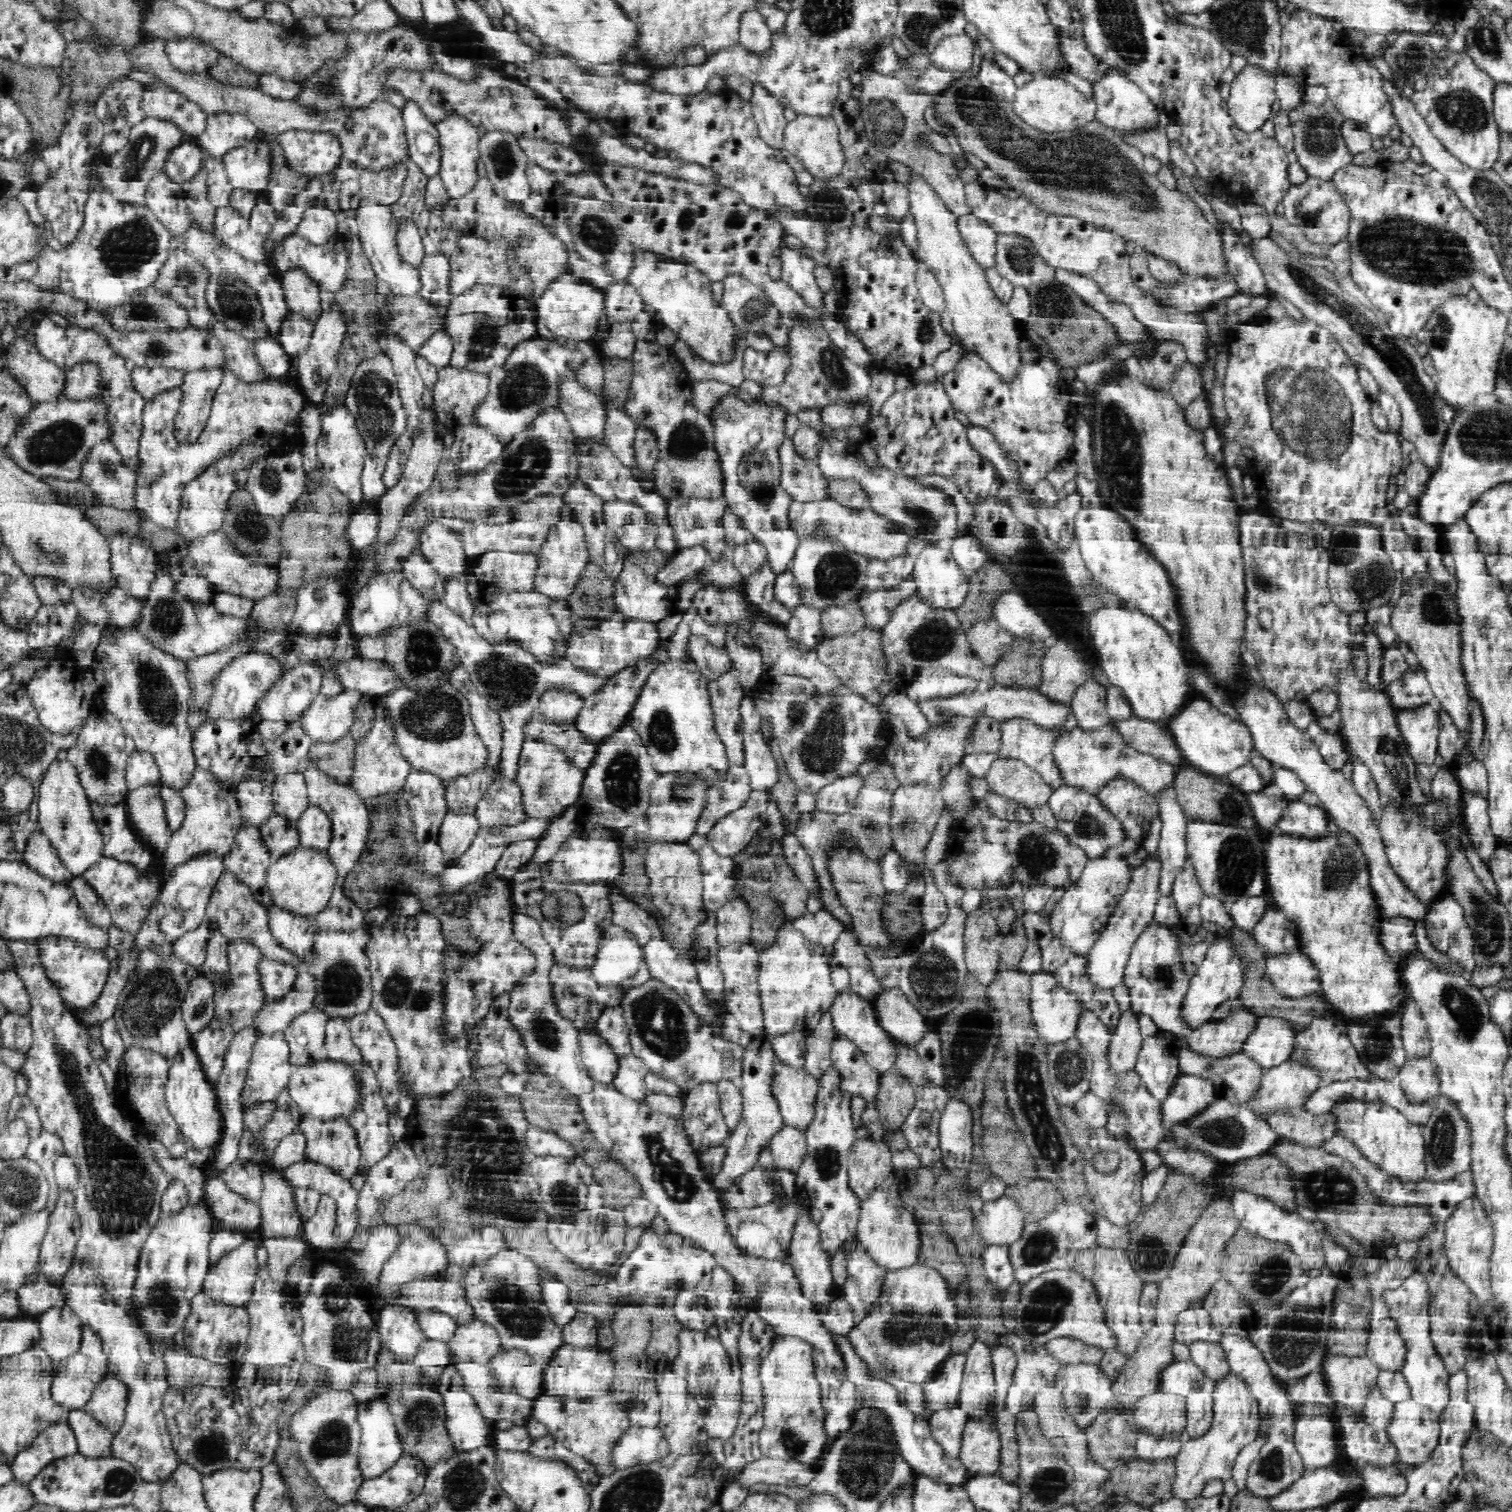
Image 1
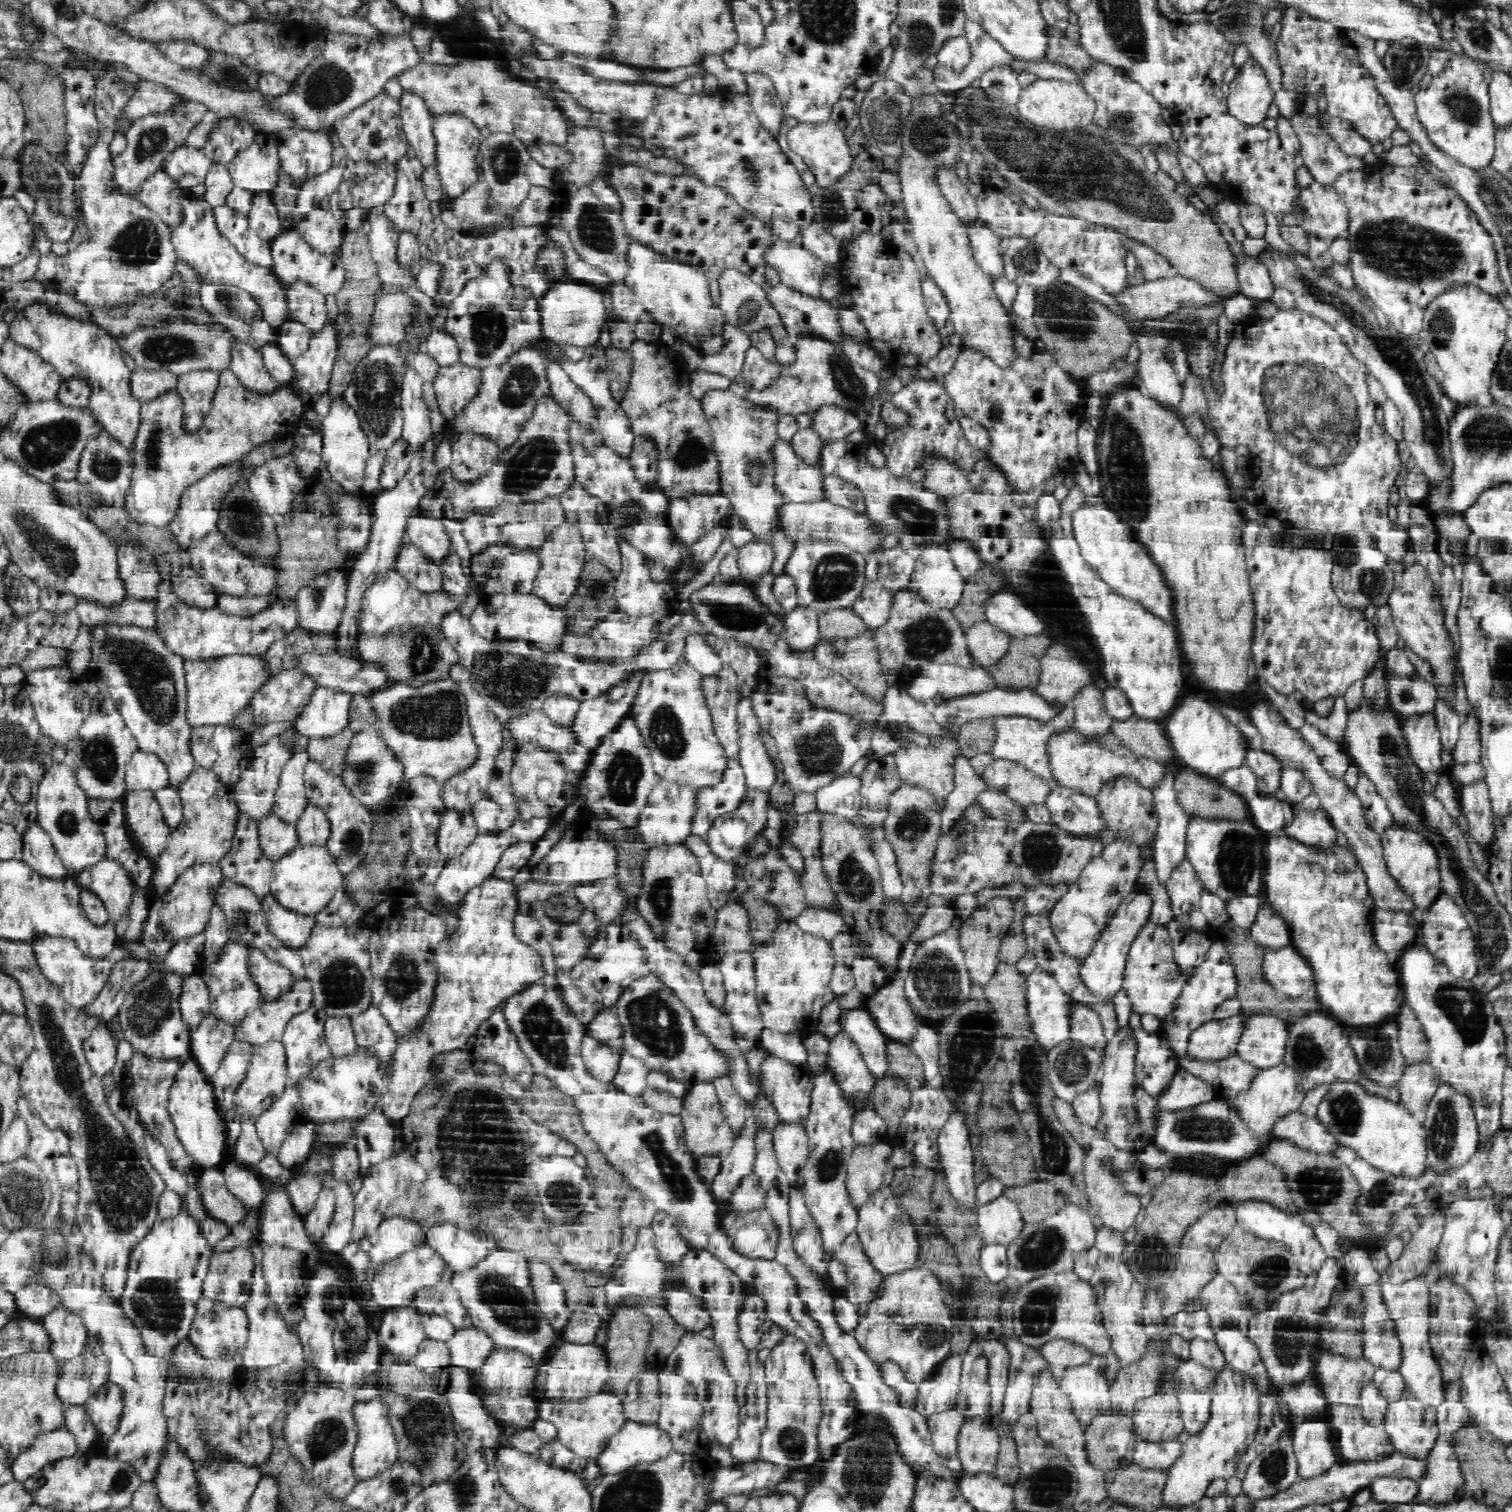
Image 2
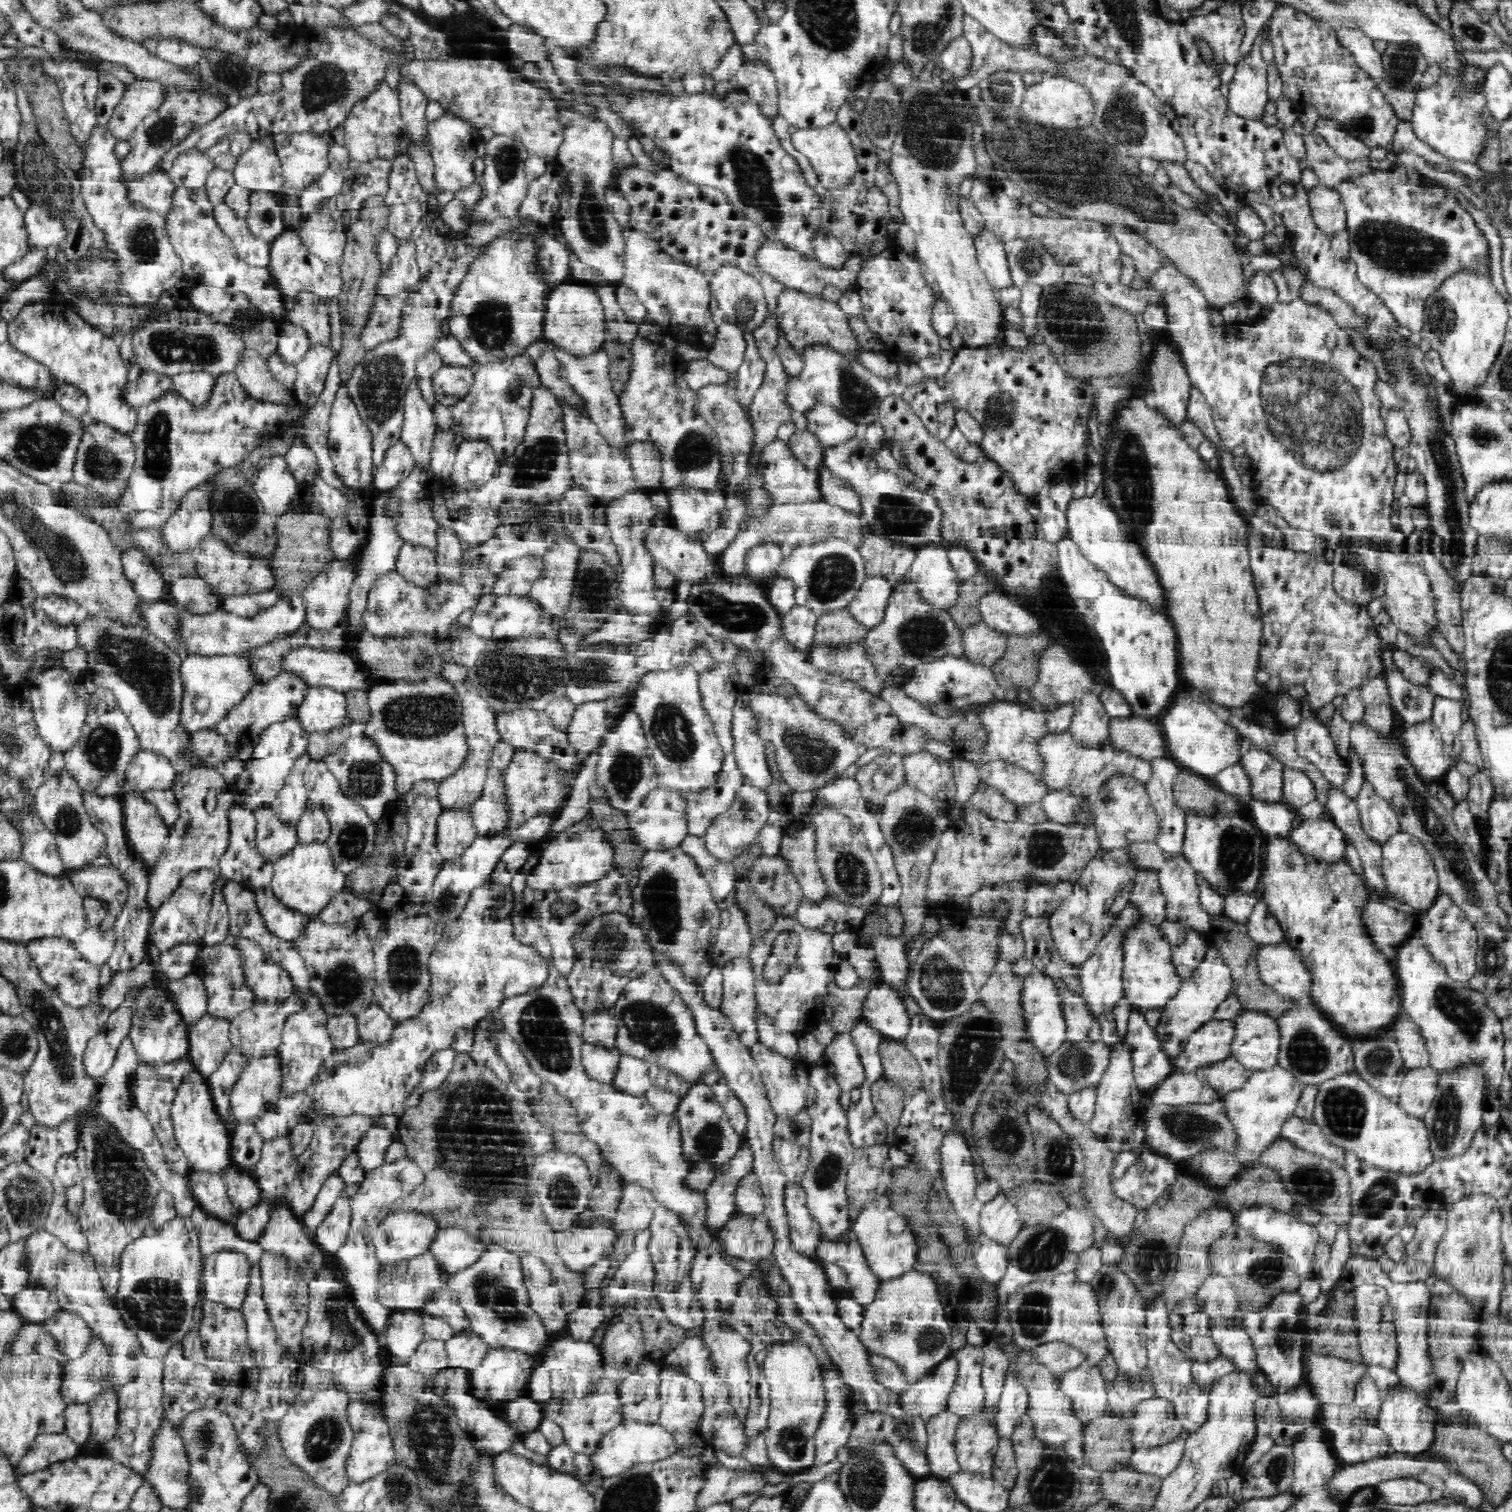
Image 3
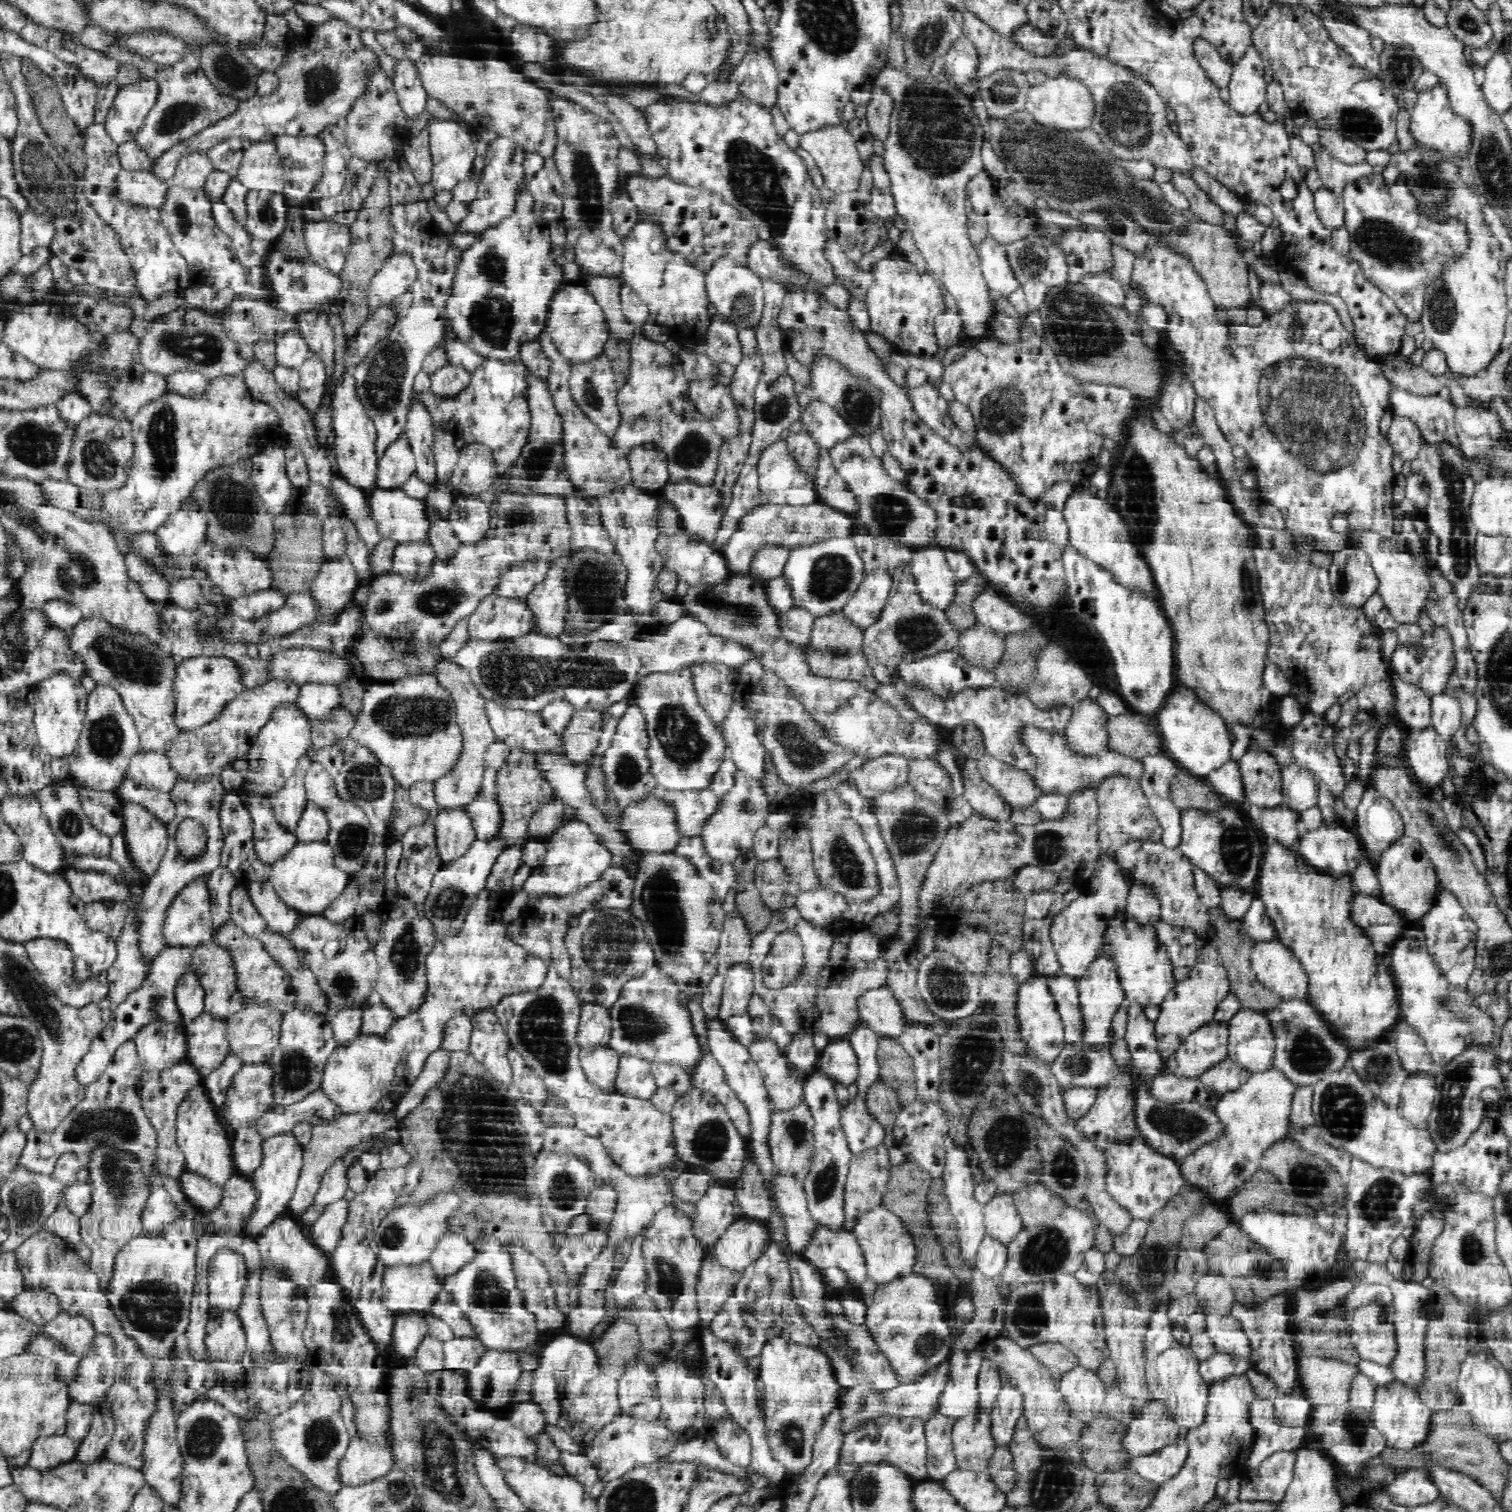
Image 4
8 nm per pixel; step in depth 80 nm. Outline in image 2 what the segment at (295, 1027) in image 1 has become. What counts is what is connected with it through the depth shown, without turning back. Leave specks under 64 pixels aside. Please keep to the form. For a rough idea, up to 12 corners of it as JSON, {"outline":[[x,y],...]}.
{"outline":[[314,1004],[287,1023],[288,1084],[296,1087],[333,1056],[328,1016]]}

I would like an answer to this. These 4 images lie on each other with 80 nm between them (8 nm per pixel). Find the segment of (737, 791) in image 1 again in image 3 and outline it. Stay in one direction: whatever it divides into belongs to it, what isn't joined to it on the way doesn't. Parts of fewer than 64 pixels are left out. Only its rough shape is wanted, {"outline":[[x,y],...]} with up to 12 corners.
{"outline":[[725,754],[714,785],[683,794],[686,830],[702,837],[730,808],[743,778]]}

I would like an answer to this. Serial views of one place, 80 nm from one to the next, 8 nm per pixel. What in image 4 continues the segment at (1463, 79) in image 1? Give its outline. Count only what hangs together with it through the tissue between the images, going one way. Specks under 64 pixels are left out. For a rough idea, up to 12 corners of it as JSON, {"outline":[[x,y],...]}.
{"outline":[[1445,86],[1418,93],[1409,133],[1419,146],[1466,156],[1470,127]]}

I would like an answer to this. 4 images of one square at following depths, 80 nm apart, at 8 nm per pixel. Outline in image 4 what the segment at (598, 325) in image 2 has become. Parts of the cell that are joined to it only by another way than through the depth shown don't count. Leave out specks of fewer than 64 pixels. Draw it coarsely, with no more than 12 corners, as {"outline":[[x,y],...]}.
{"outline":[[581,281],[550,304],[544,331],[571,364],[594,360],[612,337]]}

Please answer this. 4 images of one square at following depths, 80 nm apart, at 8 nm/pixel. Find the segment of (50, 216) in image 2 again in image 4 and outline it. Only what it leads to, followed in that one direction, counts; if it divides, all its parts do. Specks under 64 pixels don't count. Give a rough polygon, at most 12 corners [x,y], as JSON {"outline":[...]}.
{"outline":[[28,208],[19,216],[22,256],[49,248],[53,225]]}

